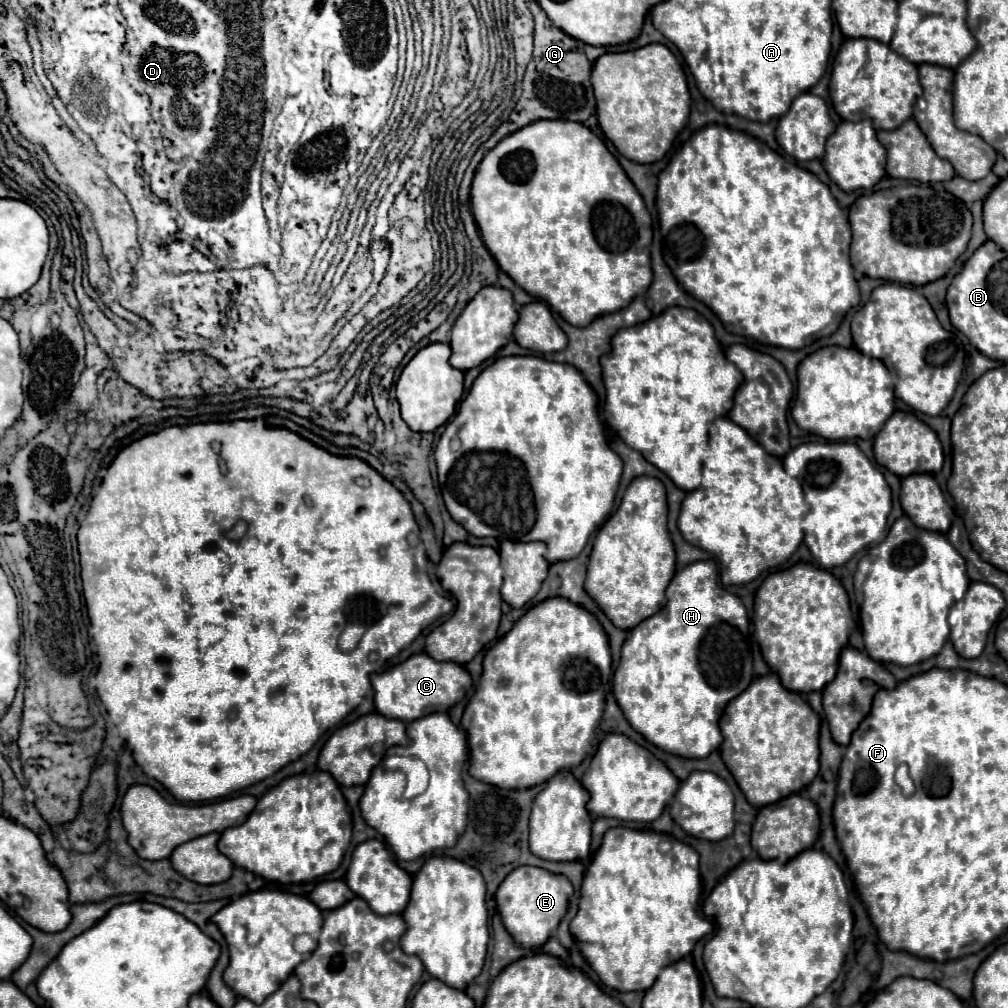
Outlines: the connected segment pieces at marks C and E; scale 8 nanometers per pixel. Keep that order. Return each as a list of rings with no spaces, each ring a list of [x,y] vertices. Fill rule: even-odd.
[[[426,653],[412,655],[404,663],[384,671],[380,677],[372,679],[374,687],[374,705],[382,717],[400,719],[402,723],[410,723],[428,713],[448,711],[456,703],[464,699],[468,689],[472,687],[472,677],[462,665],[452,665],[452,661],[432,661]]]
[[[518,867],[502,881],[496,891],[496,905],[500,919],[510,937],[524,949],[542,947],[550,933],[558,927],[568,911],[568,903],[574,889],[564,875],[552,875],[538,867]]]

